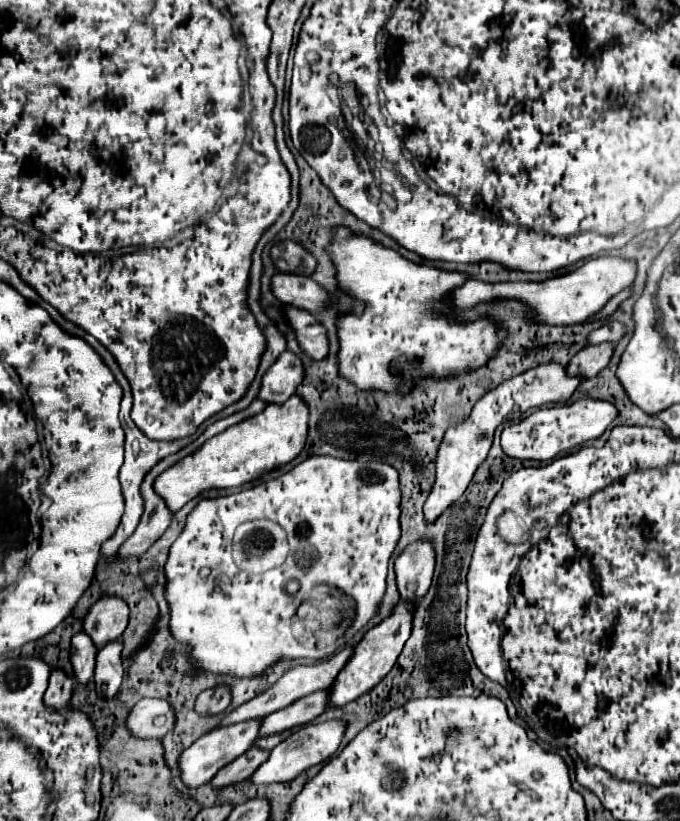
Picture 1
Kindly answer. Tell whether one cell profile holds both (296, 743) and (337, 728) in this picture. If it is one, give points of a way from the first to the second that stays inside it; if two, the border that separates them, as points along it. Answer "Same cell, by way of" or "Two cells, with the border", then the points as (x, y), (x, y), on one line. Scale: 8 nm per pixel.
Same cell, by way of (303, 734)

